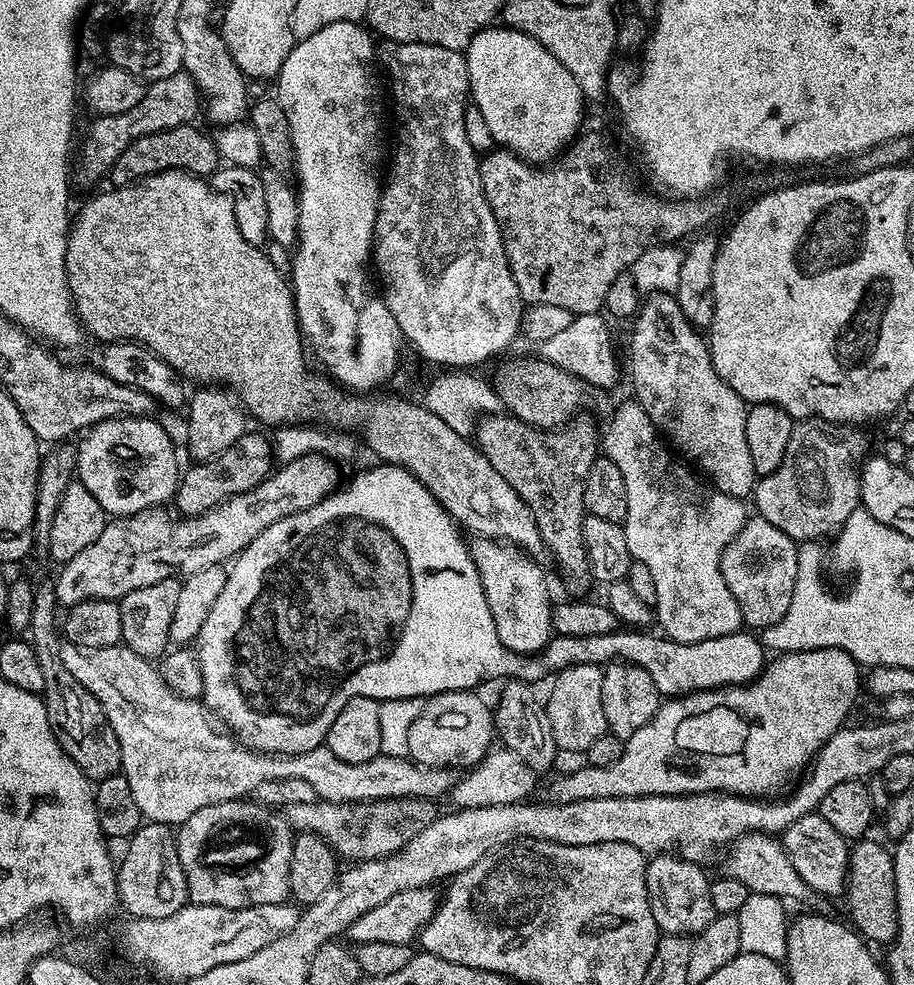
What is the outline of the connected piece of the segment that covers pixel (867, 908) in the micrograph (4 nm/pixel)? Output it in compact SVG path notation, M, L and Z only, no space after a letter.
M857 839L851 845L848 853L848 882L846 885L848 910L852 914L851 923L865 941L871 942L873 945L888 946L898 934L893 853L889 849L887 852L878 841L868 839Z

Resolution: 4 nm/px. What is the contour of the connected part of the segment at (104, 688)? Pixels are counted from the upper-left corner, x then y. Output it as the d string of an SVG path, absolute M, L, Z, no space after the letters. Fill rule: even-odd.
M64 642L61 643L60 649L62 650L62 662L65 664L66 670L70 670L72 677L78 678L78 682L82 682L82 686L86 686L86 690L90 690L91 694L94 694L98 702L101 703L102 710L105 711L106 718L109 719L110 727L114 730L115 737L118 738L118 743L121 747L120 772L126 778L126 782L130 782L130 791L134 794L134 802L138 802L138 810L141 817L145 821L154 824L182 825L186 822L186 818L190 818L190 814L195 814L196 811L202 810L202 806L210 806L218 802L226 802L227 800L242 800L251 797L253 795L252 791L255 788L262 787L264 783L271 786L276 781L285 780L286 778L302 778L305 782L310 782L310 786L314 786L317 797L322 800L329 800L331 804L352 804L371 802L373 800L396 800L399 798L419 798L421 801L428 802L427 800L432 800L435 796L447 797L458 779L457 773L453 769L425 768L424 765L416 763L415 760L402 756L385 756L381 754L370 762L358 762L357 764L342 762L342 758L338 758L327 746L321 746L314 750L306 750L302 754L294 754L293 756L274 756L267 752L254 752L251 748L245 746L245 744L241 744L235 736L217 727L208 709L204 707L200 700L187 700L185 696L179 696L179 694L175 693L162 679L159 667L149 657L134 654L134 650L125 648L123 643L106 646L105 648L83 648L71 642Z

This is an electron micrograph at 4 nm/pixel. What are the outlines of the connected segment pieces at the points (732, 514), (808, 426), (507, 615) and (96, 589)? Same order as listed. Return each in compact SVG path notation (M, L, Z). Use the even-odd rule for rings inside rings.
M628 398L625 404L617 403L607 424L608 429L602 432L602 452L618 466L626 482L626 495L629 498L629 508L622 523L626 546L633 561L648 567L654 578L654 616L658 624L664 627L663 635L679 644L694 644L741 631L744 619L738 610L738 602L734 602L734 594L730 594L726 586L726 578L722 578L720 563L726 546L750 518L750 512L744 509L745 501L738 496L717 492L703 479L695 480L683 468L685 465L666 447L654 422L650 422L650 414L646 414L646 410L642 410L635 399Z
M823 422L797 423L778 470L756 481L754 501L759 519L778 526L782 534L797 542L820 542L823 536L839 532L846 518L861 507L860 473L852 476L852 467L859 465L869 452L868 440L860 432L863 431Z
M476 538L470 544L472 561L486 590L488 614L494 618L496 639L512 652L539 654L552 639L554 599L548 593L548 580L537 561L514 544Z
M312 452L287 461L254 490L231 496L201 516L177 519L171 511L167 512L167 507L161 506L133 516L109 519L102 534L98 534L86 550L63 561L61 568L64 569L54 576L57 605L69 609L87 600L118 602L130 594L130 590L142 590L142 586L154 586L154 582L171 576L183 578L198 570L223 565L239 556L247 544L266 530L266 526L274 526L274 522L290 514L310 510L310 506L337 491L341 480L336 468L339 468L337 461Z

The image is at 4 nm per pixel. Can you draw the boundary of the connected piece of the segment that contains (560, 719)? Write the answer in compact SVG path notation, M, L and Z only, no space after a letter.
M575 664L555 673L556 681L546 696L550 730L561 753L587 753L592 743L598 742L608 732L606 714L602 714L602 678L604 668L598 664Z

